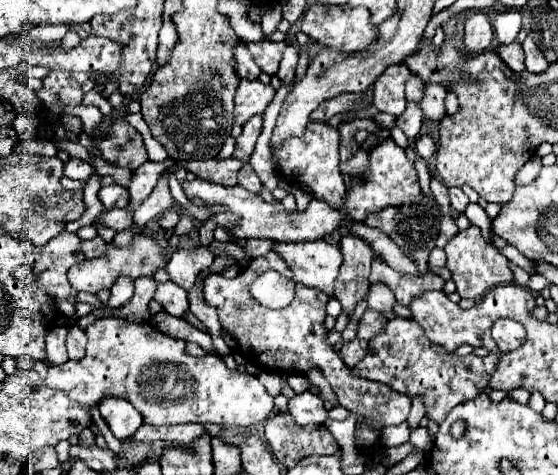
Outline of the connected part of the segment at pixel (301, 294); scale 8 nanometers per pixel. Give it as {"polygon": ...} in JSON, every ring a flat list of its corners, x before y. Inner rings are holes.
{"polygon":[[271,250,265,256,251,258,237,274,237,278,228,279,220,274,209,274,205,280,205,302,219,310,221,328,223,332,235,338,245,362,261,366,267,372,279,374,307,374,311,368,317,368,329,380,333,392,339,398,339,404,349,412,357,412,363,418,373,418,373,424,381,428,405,422,409,416,411,400,405,394,391,390,391,386,383,386,381,382,367,382,367,378,351,378,351,368,345,366,343,358,339,358,339,352,327,342,327,330,323,320,329,296,315,288,295,284,295,300,287,308,265,308,249,292,253,280,265,270,277,270,283,276,293,278,291,268,283,262,283,256],[237,306,245,308,237,312]]}

